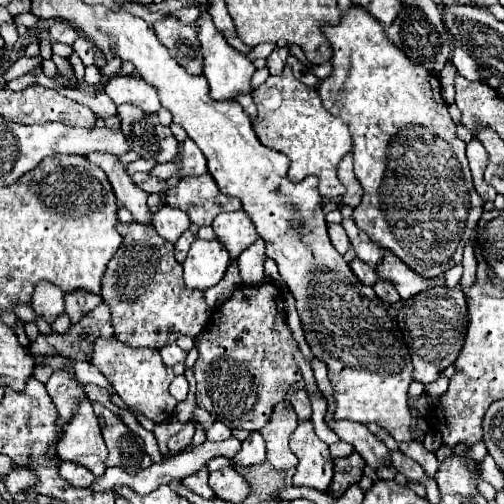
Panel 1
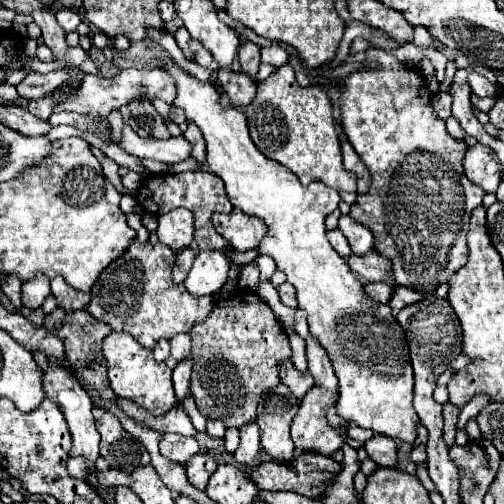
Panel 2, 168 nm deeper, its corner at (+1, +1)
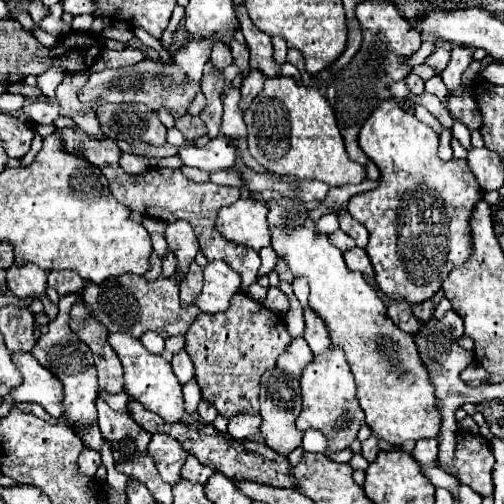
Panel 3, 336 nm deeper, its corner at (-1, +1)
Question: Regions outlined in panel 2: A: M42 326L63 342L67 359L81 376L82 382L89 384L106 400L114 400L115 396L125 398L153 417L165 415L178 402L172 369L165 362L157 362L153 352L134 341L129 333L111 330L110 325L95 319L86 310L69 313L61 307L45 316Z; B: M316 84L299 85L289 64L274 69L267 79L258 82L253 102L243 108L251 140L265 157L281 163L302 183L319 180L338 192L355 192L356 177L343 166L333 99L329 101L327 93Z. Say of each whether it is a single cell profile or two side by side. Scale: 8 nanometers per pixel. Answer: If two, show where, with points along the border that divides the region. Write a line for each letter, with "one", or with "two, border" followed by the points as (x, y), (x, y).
A: two, border (112, 330), (101, 341), (101, 353), (106, 366), (108, 385), (115, 395)
B: one

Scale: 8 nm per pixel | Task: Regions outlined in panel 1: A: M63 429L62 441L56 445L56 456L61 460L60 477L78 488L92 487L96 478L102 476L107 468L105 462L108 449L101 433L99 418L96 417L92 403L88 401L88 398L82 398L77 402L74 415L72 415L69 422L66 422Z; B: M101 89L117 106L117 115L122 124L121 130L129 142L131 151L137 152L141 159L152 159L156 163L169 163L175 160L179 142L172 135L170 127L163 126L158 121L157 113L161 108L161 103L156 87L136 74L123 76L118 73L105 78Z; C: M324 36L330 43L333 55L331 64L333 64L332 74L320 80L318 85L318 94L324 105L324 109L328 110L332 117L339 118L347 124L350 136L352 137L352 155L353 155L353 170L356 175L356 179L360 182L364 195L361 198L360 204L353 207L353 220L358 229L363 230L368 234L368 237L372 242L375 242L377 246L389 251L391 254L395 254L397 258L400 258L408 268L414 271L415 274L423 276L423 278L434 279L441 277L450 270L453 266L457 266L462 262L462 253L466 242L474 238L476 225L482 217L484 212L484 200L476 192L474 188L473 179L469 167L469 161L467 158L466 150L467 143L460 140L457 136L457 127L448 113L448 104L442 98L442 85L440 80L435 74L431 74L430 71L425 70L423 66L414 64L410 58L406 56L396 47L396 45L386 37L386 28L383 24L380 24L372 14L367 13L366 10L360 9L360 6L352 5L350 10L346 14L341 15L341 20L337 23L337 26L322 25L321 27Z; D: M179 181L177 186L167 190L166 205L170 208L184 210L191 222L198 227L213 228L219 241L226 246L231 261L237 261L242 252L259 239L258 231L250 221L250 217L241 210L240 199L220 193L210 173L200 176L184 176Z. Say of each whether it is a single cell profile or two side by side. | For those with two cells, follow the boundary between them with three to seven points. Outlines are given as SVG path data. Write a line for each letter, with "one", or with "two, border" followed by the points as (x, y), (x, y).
A: two, border (61, 462), (66, 460), (80, 463), (95, 478)
B: two, border (117, 107), (122, 103), (132, 103), (148, 112), (156, 113)
C: one
D: two, border (240, 210), (221, 212), (212, 221), (211, 226)

